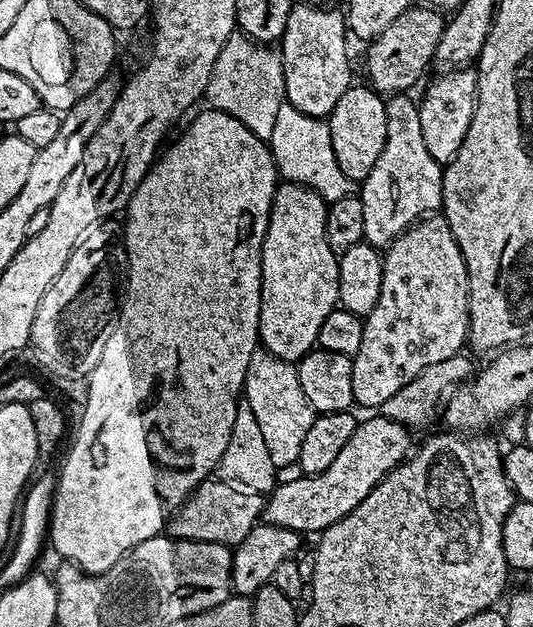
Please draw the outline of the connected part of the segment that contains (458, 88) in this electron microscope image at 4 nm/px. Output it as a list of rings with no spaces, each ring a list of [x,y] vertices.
[[[447,69],[427,87],[427,96],[419,103],[421,133],[425,136],[425,145],[429,153],[440,165],[450,163],[451,158],[461,149],[465,133],[473,121],[475,101],[479,93],[479,76],[471,69]]]

